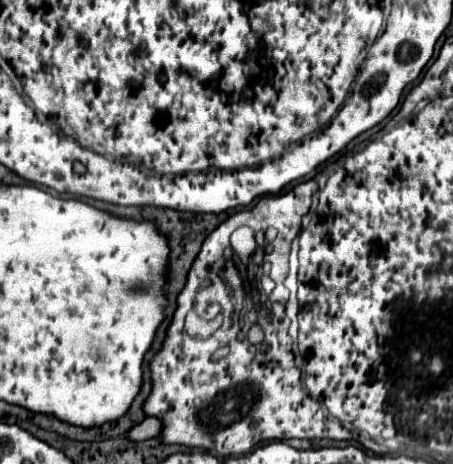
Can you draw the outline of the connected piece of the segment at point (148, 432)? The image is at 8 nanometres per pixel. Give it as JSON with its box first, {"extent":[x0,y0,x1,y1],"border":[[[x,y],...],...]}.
{"extent":[127,417,161,441],"border":[[[145,417],[139,425],[135,425],[135,427],[127,433],[127,437],[129,437],[131,441],[145,441],[145,439],[157,437],[159,431],[161,431],[161,421],[155,419],[155,417]]]}

